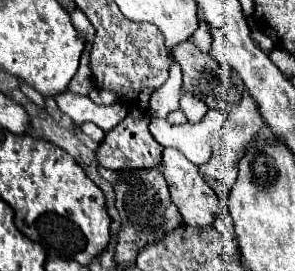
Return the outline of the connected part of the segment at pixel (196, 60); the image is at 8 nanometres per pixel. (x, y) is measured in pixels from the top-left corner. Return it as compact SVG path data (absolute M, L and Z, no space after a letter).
M184 40L180 44L174 46L174 58L182 68L182 92L184 94L192 94L196 98L200 98L202 102L208 104L208 108L220 108L222 104L234 104L234 100L238 100L238 96L242 96L244 92L244 84L242 78L232 70L226 70L222 64L218 64L218 60L214 60L210 54L202 52L194 40Z

